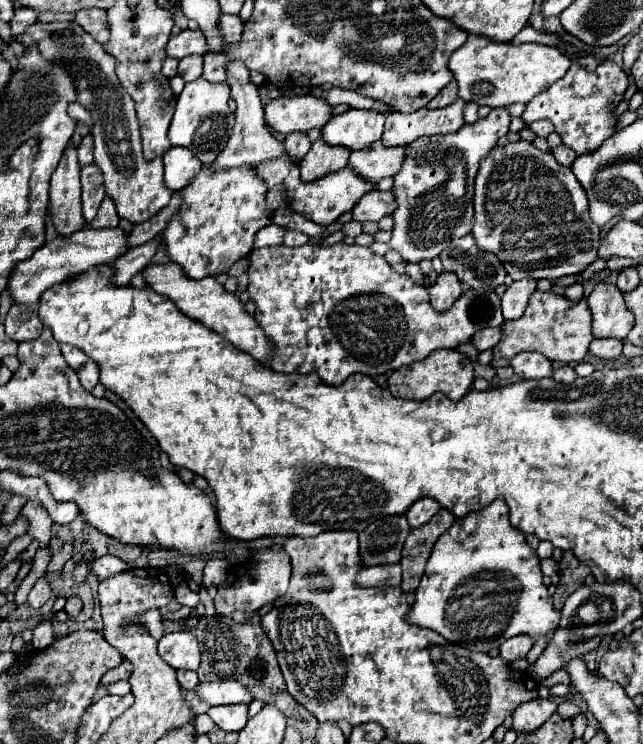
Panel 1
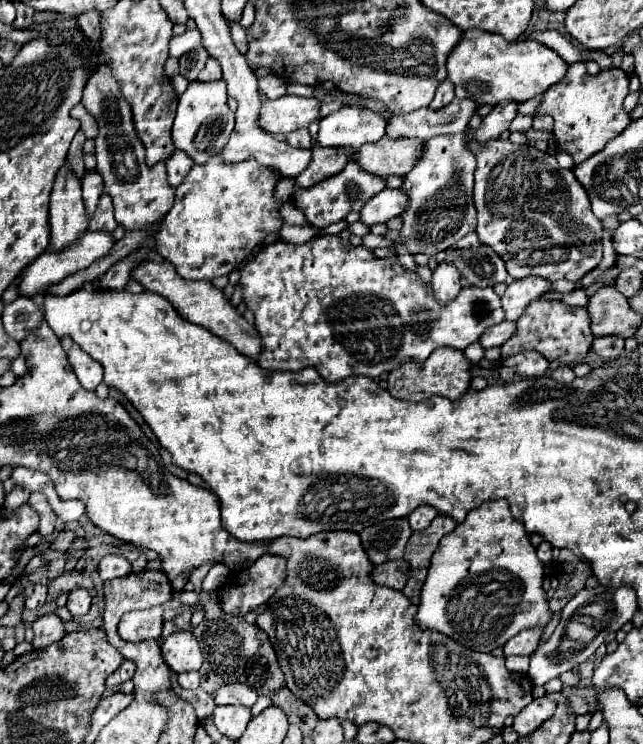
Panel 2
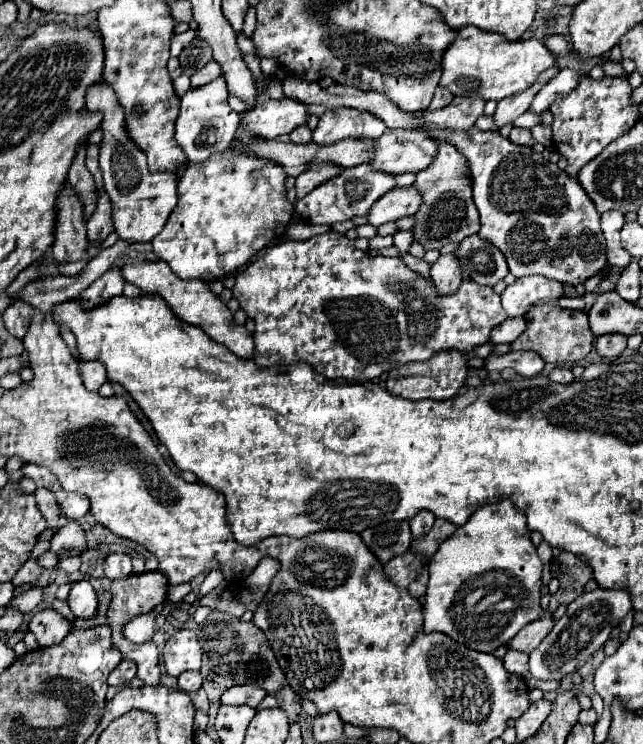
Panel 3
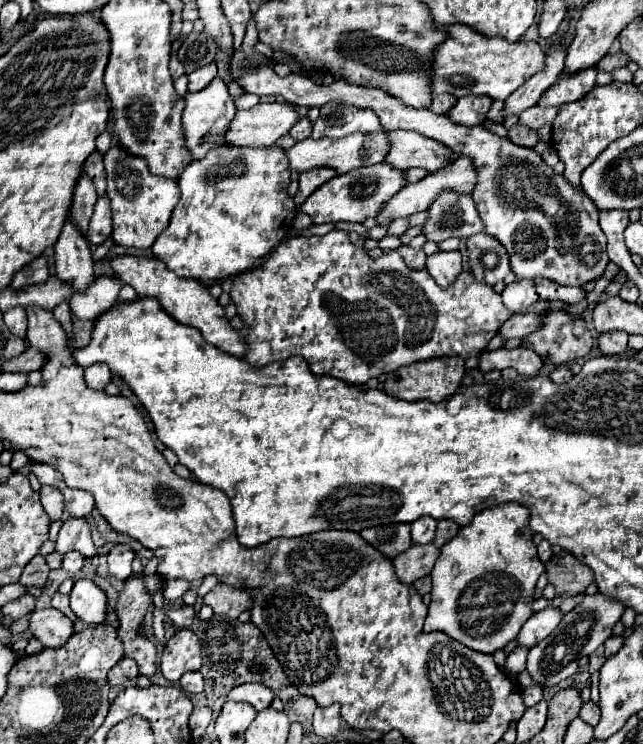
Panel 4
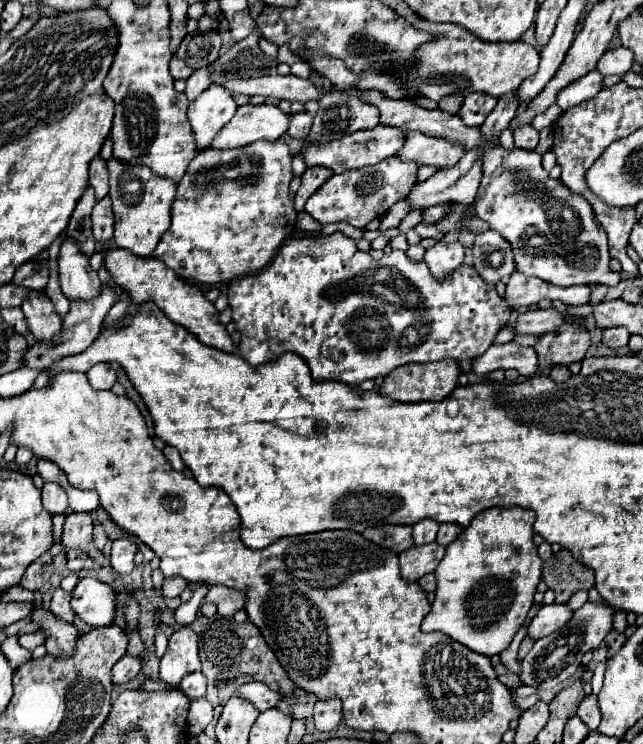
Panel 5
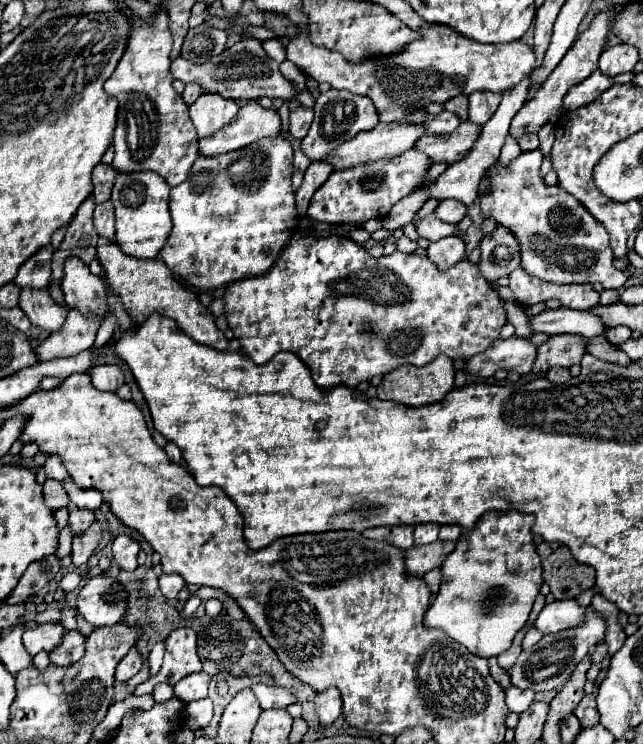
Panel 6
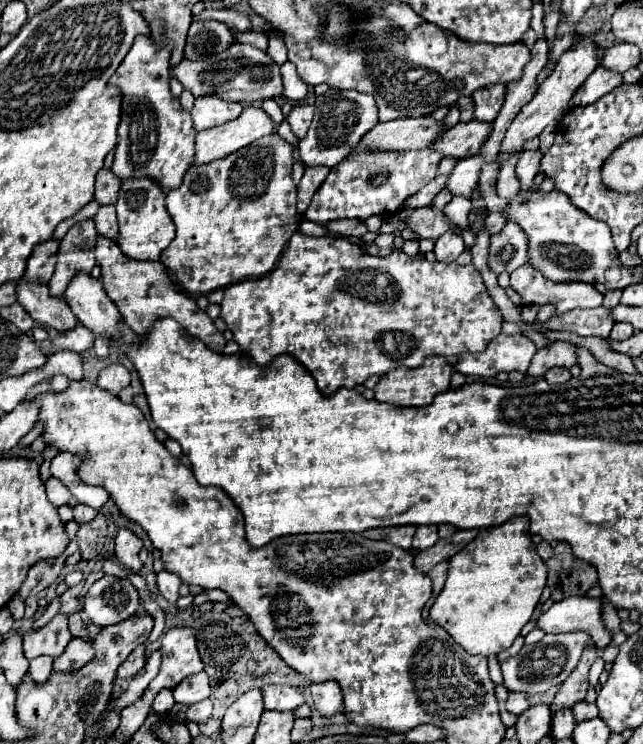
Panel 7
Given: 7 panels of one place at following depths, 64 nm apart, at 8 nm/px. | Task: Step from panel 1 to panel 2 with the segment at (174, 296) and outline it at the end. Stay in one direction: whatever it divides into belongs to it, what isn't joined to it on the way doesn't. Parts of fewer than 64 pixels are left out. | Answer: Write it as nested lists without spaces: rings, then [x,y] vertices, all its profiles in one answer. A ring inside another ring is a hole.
[[[142,262],[134,268],[134,274],[132,274],[134,280],[138,280],[146,290],[150,292],[156,292],[164,298],[170,300],[170,304],[178,310],[178,314],[182,318],[186,318],[188,322],[194,322],[198,326],[204,326],[206,330],[210,330],[212,334],[216,334],[218,338],[224,338],[228,340],[240,354],[256,360],[258,354],[262,352],[262,340],[260,340],[260,334],[256,332],[256,326],[246,322],[244,316],[238,314],[238,308],[232,306],[232,302],[224,296],[224,292],[220,288],[216,288],[212,282],[206,282],[206,280],[184,280],[170,262]]]

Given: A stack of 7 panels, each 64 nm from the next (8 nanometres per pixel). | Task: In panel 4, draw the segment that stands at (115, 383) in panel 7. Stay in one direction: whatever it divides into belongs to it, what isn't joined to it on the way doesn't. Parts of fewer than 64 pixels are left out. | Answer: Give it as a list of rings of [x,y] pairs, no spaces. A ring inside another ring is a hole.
[[[98,362],[98,364],[92,364],[84,370],[84,378],[86,378],[86,386],[92,388],[92,390],[104,390],[104,386],[112,380],[112,374],[108,370],[106,364]]]

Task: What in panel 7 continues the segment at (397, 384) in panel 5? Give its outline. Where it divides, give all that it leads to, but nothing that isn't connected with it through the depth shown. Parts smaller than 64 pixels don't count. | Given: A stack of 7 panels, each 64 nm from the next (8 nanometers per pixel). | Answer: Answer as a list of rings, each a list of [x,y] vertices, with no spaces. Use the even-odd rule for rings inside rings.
[[[444,356],[426,358],[426,362],[420,368],[406,368],[406,366],[394,368],[388,374],[384,374],[380,378],[380,382],[376,384],[376,388],[374,388],[376,400],[394,404],[394,406],[428,406],[428,404],[432,404],[432,400],[438,394],[442,394],[450,388],[452,372],[454,372],[454,368],[448,364],[448,360]]]

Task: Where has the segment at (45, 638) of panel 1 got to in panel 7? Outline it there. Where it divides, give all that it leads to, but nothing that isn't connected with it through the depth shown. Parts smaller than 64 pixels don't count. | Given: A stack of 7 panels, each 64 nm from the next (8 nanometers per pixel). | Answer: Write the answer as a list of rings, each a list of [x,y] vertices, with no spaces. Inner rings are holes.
[[[74,636],[72,642],[66,646],[66,650],[54,660],[54,670],[72,672],[76,668],[82,668],[92,658],[94,658],[94,650],[90,648],[90,642]]]

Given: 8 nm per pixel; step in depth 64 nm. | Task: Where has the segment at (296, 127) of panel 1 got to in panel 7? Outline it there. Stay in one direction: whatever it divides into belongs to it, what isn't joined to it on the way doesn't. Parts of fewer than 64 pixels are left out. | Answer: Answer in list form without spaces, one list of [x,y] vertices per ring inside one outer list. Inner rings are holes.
[[[246,106],[238,118],[218,128],[196,134],[194,164],[208,164],[212,160],[224,158],[252,144],[254,140],[274,132],[276,132],[276,124],[262,108]]]

